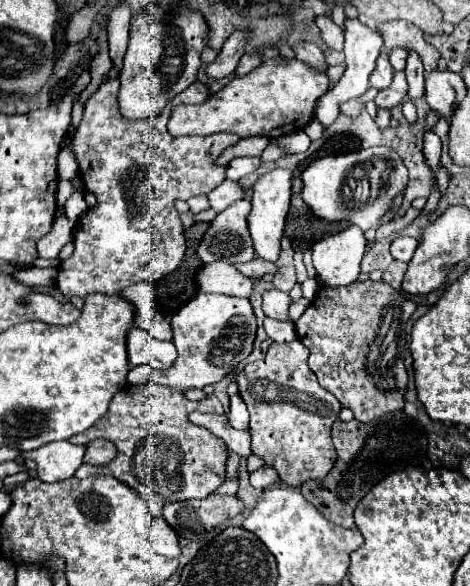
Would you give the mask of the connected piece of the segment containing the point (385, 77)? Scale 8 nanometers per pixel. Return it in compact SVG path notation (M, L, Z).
M381 53L379 55L379 59L377 59L377 67L373 69L373 73L371 73L371 87L375 87L375 89L387 89L389 85L391 85L391 81L393 81L393 67L391 67L391 63L389 63L389 53Z

